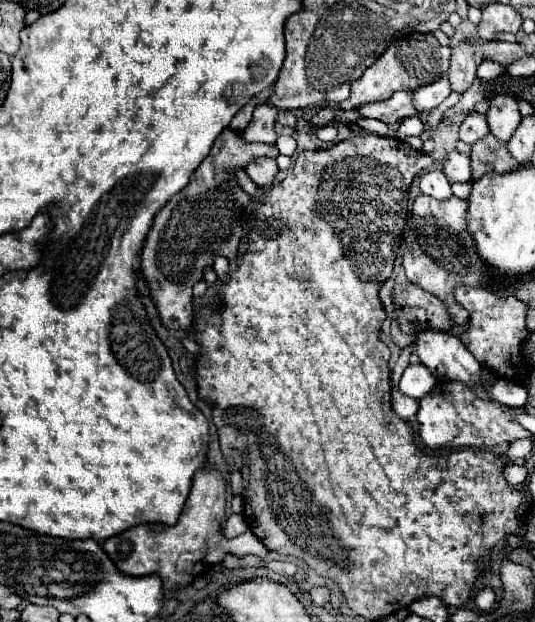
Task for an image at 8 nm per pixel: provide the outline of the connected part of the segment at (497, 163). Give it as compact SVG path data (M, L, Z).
M491 133L473 145L473 151L471 151L469 157L471 157L473 179L479 179L489 171L507 173L507 171L511 171L511 169L515 169L519 165L509 155L505 143L497 141L497 137L493 137Z

